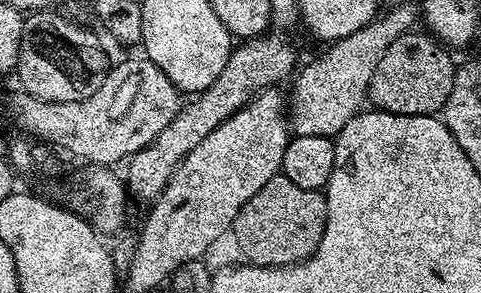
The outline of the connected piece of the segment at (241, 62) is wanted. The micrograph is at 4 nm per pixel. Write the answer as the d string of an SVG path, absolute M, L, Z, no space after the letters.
M265 33L255 35L252 39L245 39L237 42L232 48L230 57L226 61L226 66L222 68L222 73L218 73L214 85L210 85L205 91L199 92L195 97L183 104L180 112L138 153L134 153L132 158L127 160L128 179L126 175L126 191L129 196L136 199L148 199L154 201L166 189L170 177L180 168L180 163L191 153L203 139L226 117L238 113L259 91L265 91L268 87L276 87L284 78L297 70L296 51L292 48L292 43L284 35L272 35Z

